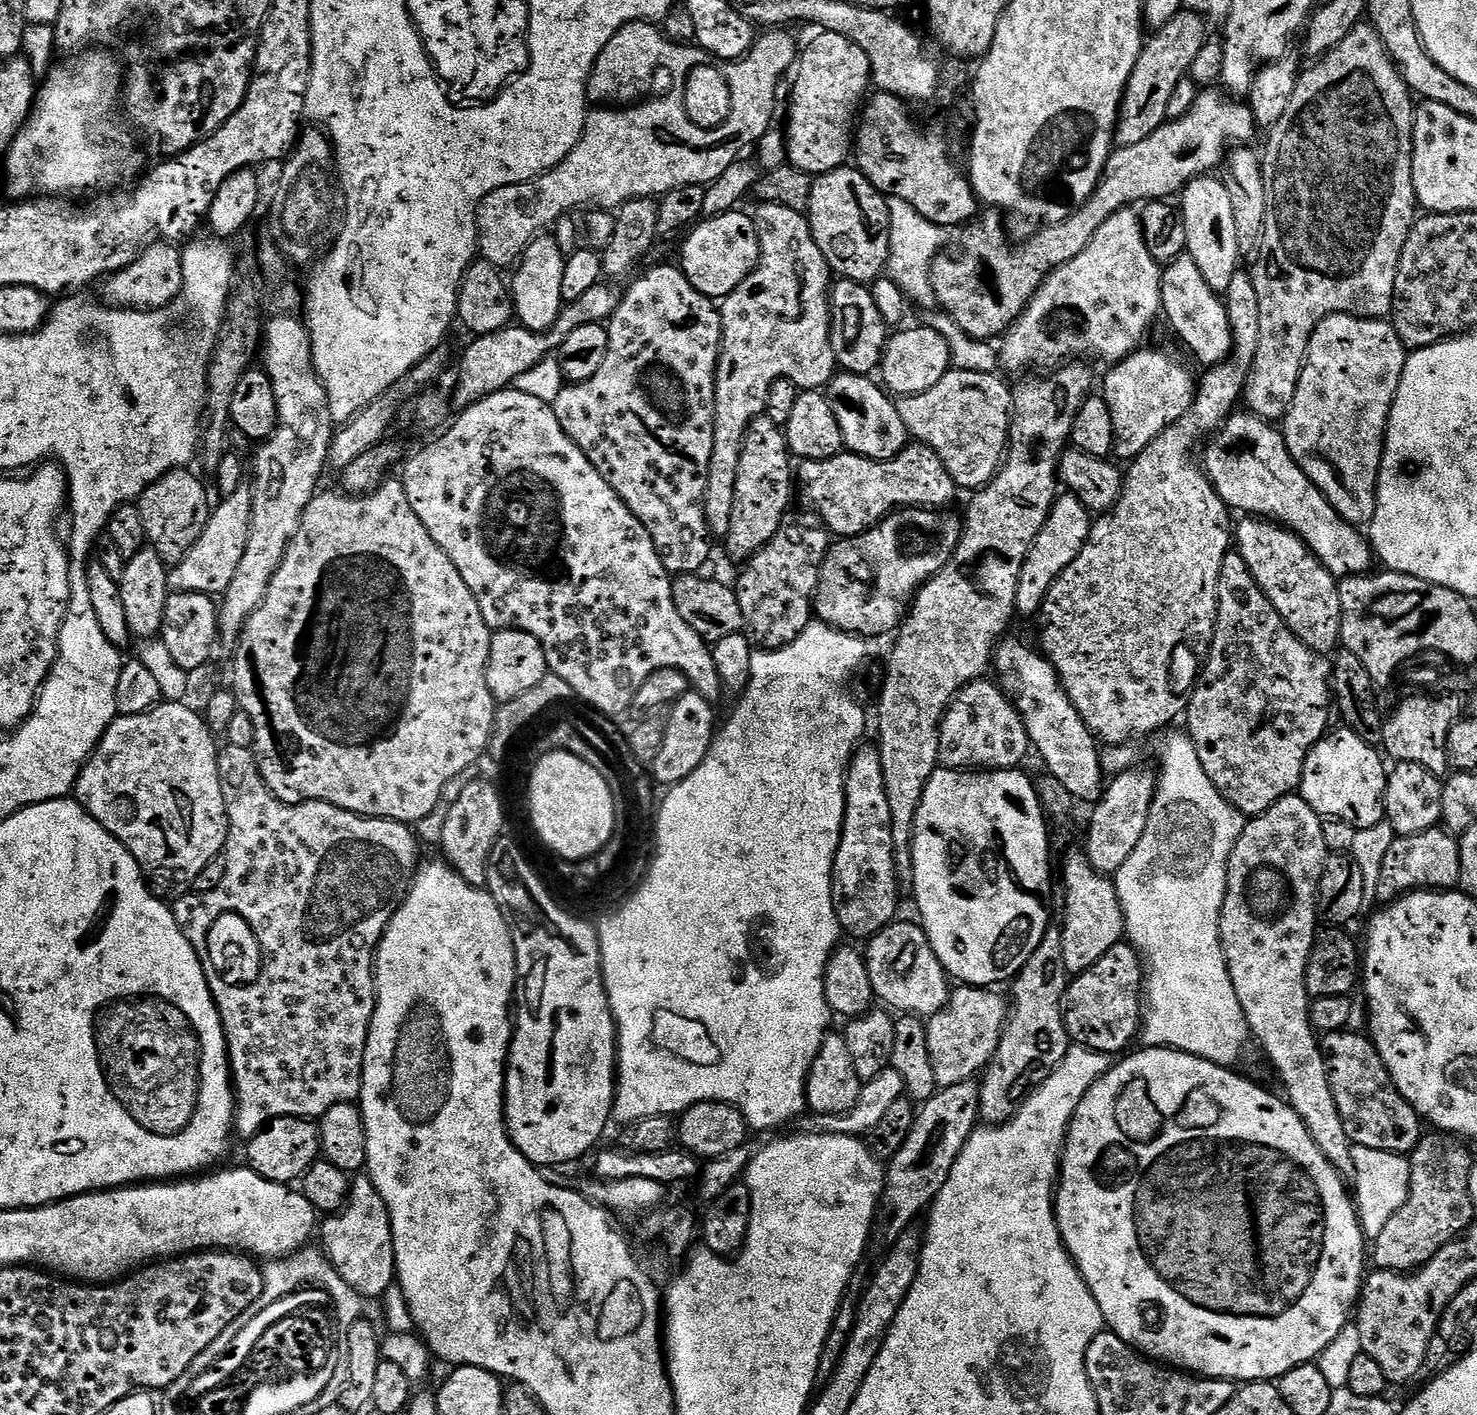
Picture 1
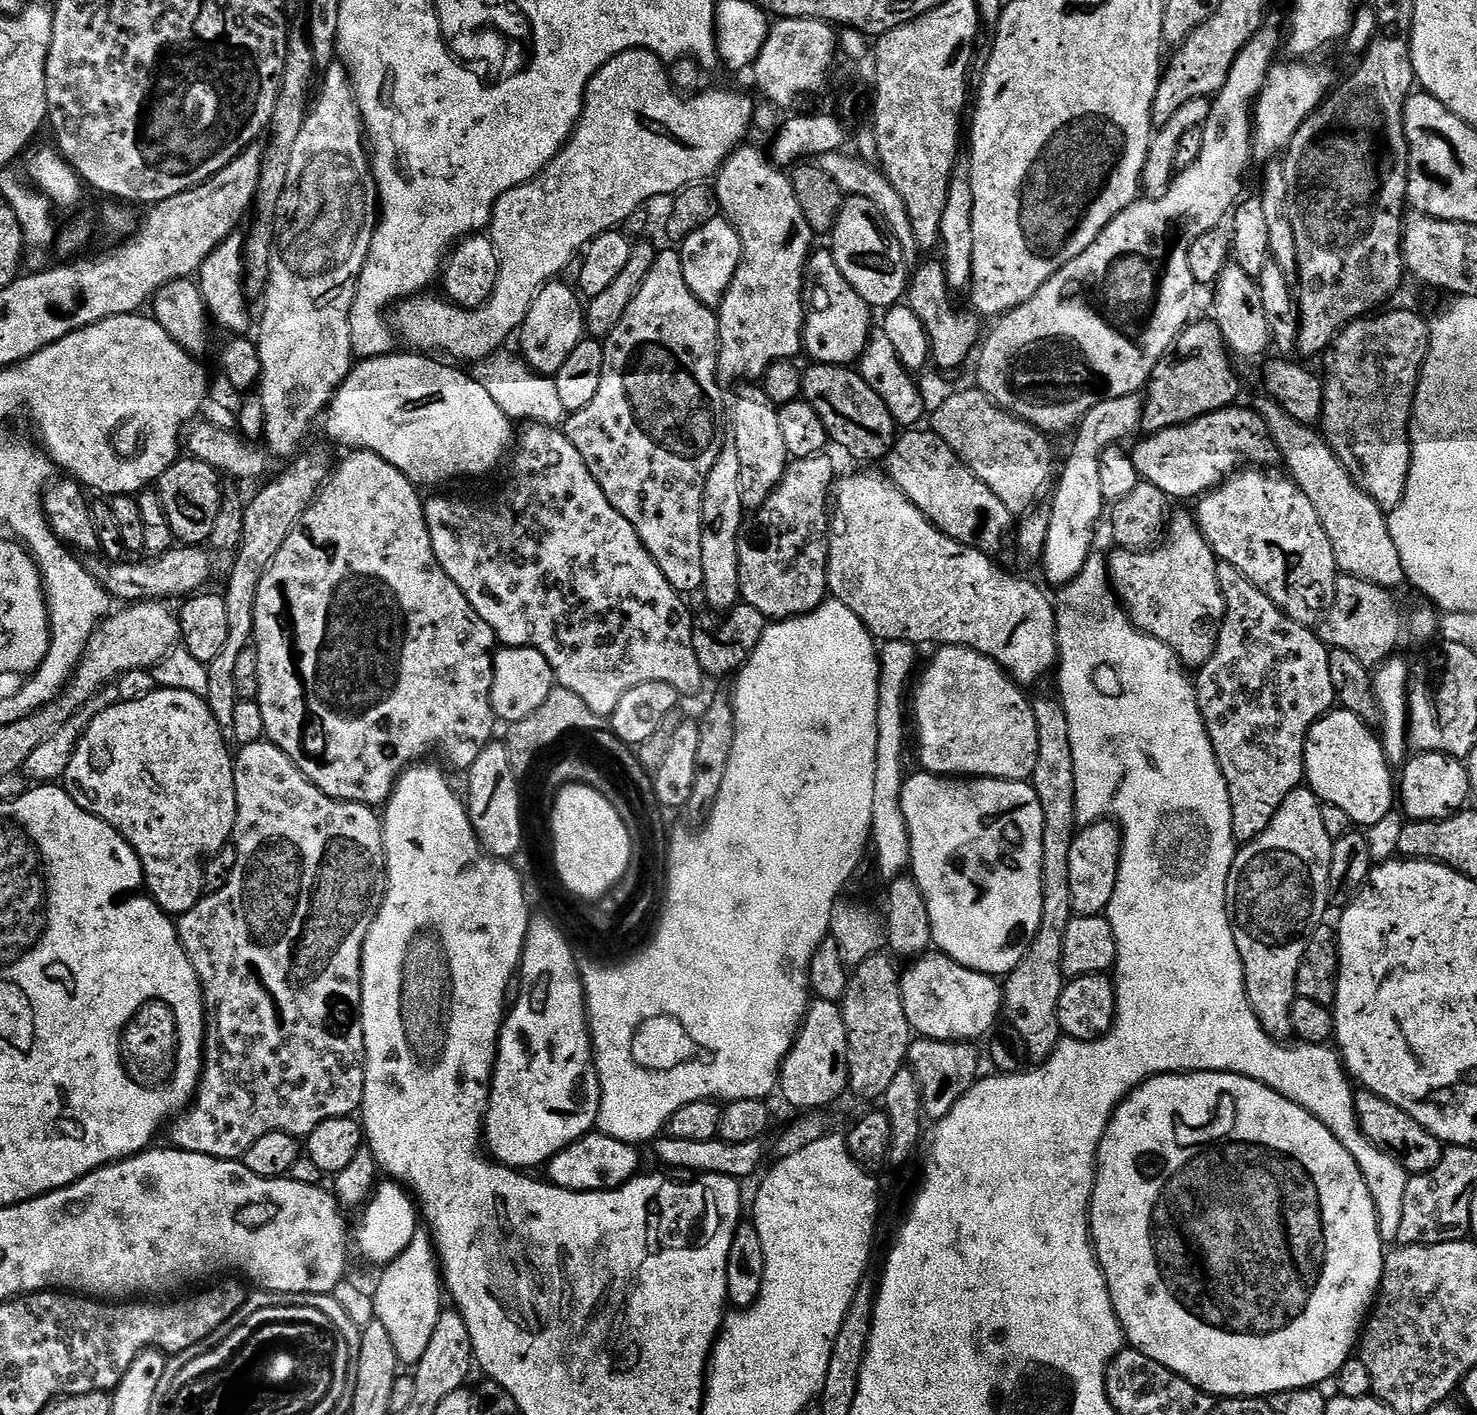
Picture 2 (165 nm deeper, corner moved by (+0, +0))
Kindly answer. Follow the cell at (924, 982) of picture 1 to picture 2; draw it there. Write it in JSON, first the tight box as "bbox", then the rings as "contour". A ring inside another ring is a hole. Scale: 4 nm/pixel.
{"bbox":[900,950,1004,1044],"contour":[[[929,950],[924,955],[915,957],[909,964],[912,965],[900,972],[902,1010],[906,1010],[906,1018],[917,1037],[962,1044],[977,1042],[976,1040],[982,1039],[984,1035],[987,1037],[995,1029],[1000,1019],[1000,1010],[1004,1006],[1004,990],[997,977],[962,966],[939,950]]]}

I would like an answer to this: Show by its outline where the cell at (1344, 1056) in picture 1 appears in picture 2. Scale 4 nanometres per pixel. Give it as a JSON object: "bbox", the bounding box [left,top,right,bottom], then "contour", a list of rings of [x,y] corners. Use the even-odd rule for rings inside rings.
{"bbox":[1355,1090,1445,1176],"contour":[[[1363,1090],[1355,1093],[1357,1122],[1360,1130],[1374,1147],[1384,1155],[1403,1165],[1405,1171],[1417,1176],[1429,1172],[1442,1158],[1445,1145],[1434,1134],[1430,1134],[1406,1110],[1386,1102],[1386,1098],[1378,1098],[1372,1092]]]}

